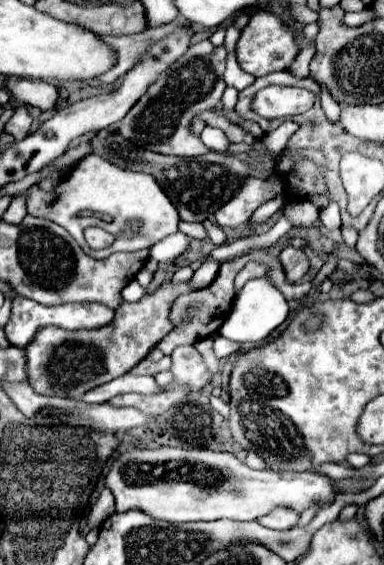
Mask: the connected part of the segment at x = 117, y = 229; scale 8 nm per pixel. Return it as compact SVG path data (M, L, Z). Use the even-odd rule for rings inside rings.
M93 153L83 157L77 163L77 167L73 167L51 191L45 191L39 185L33 185L29 189L29 195L25 197L25 201L27 201L29 213L33 217L43 217L43 219L49 219L49 221L65 227L73 235L73 239L81 245L81 249L93 259L105 259L115 251L147 249L151 245L159 243L161 239L165 239L167 235L177 233L179 231L177 225L181 221L177 207L173 205L173 201L167 197L167 193L161 189L161 185L155 181L153 175L121 169L121 167L117 167L117 165L109 163L107 159L93 155ZM79 211L111 213L113 221L111 223L81 221L81 217L77 217ZM129 221L143 221L143 235L139 233L135 237L123 237L123 229ZM91 225L113 233L117 237L113 241L113 245L109 245L107 249L101 249L101 251L91 249L83 239L85 227L91 227Z

